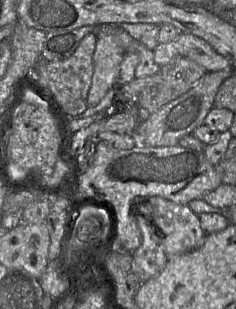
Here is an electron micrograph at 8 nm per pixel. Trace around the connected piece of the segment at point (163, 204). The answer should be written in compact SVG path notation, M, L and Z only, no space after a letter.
M160 196L136 197L135 202L135 220L141 232L141 244L134 250L132 255L132 270L141 283L155 277L166 265L166 263L175 256L190 252L202 245L206 233L200 226L199 216L195 214L188 205L181 205Z

